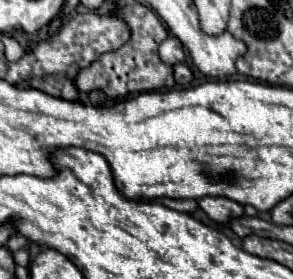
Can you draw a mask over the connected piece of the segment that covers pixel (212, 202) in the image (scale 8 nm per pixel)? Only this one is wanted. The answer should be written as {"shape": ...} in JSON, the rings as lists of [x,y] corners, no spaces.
{"shape":[[[204,197],[198,201],[202,211],[216,223],[228,223],[232,217],[242,217],[244,207],[238,205],[236,201],[224,199],[224,197]]]}

